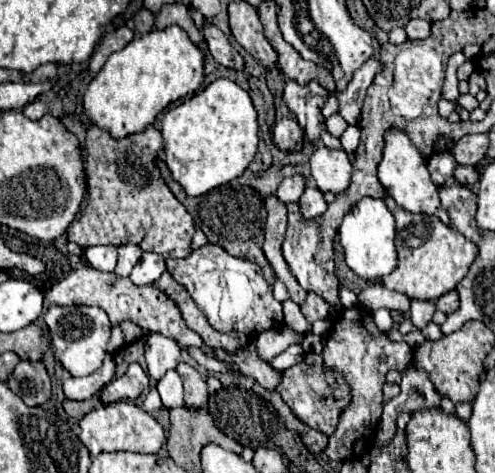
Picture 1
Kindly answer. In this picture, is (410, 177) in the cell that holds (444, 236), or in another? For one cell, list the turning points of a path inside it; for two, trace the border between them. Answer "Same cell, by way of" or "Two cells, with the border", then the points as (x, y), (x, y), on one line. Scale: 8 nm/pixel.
Two cells, with the border (386, 194), (391, 195), (397, 202), (397, 205), (405, 211), (432, 215), (441, 219), (443, 223), (450, 225)

